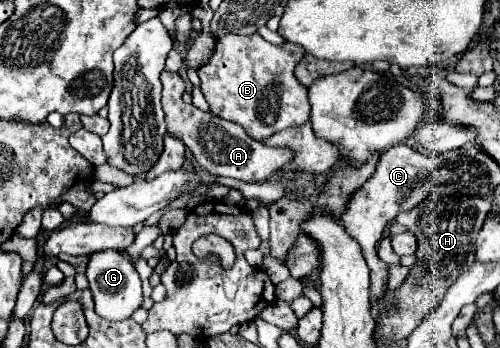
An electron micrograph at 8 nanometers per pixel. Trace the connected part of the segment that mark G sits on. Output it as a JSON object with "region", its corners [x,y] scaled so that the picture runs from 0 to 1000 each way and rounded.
{"region":[[[226,716],[214,721],[194,721],[178,739],[174,756],[174,802],[178,802],[178,830],[186,842],[190,859],[190,894],[202,911],[214,911],[222,922],[238,922],[238,917],[254,917],[262,911],[262,899],[282,882],[286,865],[286,842],[282,842],[282,802],[278,784],[270,779],[270,767],[238,727]]]}

